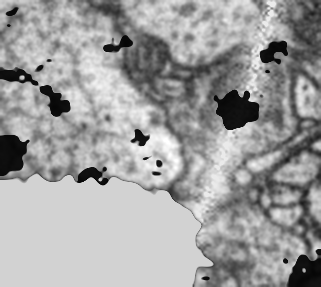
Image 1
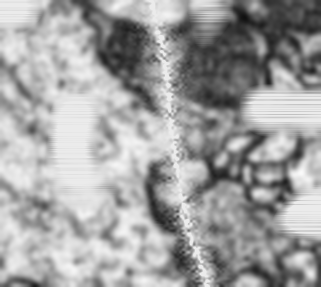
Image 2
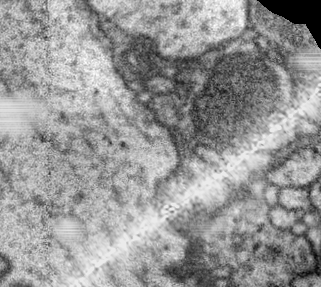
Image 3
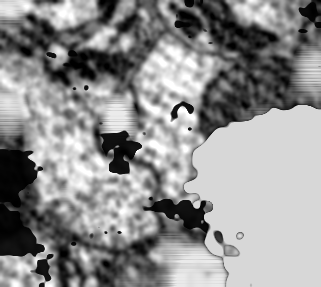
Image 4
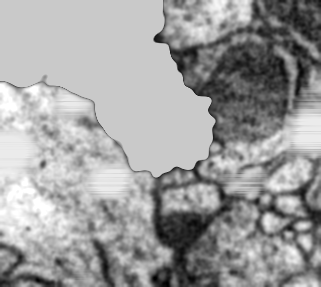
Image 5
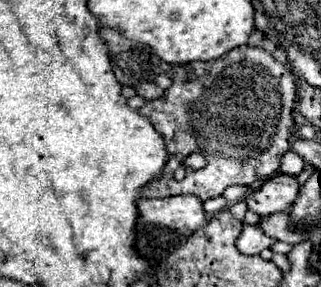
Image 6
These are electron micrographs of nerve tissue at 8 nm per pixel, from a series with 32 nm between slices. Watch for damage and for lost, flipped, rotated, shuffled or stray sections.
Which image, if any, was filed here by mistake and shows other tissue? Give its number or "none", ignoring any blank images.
4

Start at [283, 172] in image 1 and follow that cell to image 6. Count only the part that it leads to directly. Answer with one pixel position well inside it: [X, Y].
[277, 196]

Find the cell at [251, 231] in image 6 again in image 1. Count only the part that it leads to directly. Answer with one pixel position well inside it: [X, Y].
[286, 216]

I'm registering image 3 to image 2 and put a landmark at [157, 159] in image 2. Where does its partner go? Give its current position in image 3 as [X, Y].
[166, 175]

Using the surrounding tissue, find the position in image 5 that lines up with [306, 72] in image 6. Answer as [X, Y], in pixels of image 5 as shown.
[310, 49]

